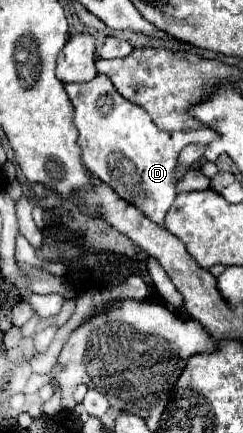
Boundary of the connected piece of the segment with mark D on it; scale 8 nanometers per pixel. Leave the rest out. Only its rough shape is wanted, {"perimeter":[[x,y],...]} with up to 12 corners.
{"perimeter":[[100,74],[66,84],[88,172],[166,228],[178,156],[162,132]]}

